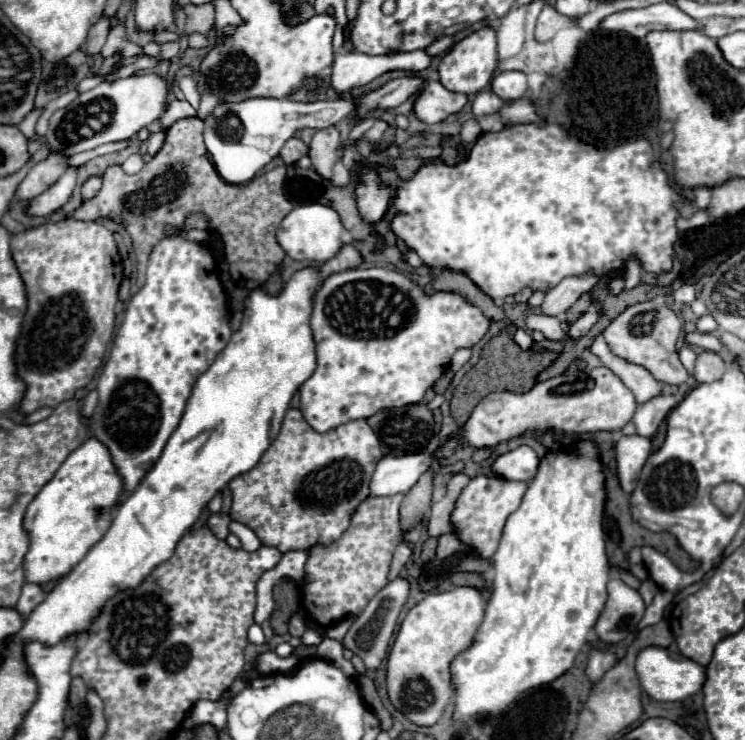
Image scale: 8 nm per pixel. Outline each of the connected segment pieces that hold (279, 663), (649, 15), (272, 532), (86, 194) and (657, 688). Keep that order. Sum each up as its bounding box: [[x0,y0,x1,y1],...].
[[255,651,299,675],[603,1,703,37],[229,409,383,553],[81,177,101,201],[635,647,705,701]]

